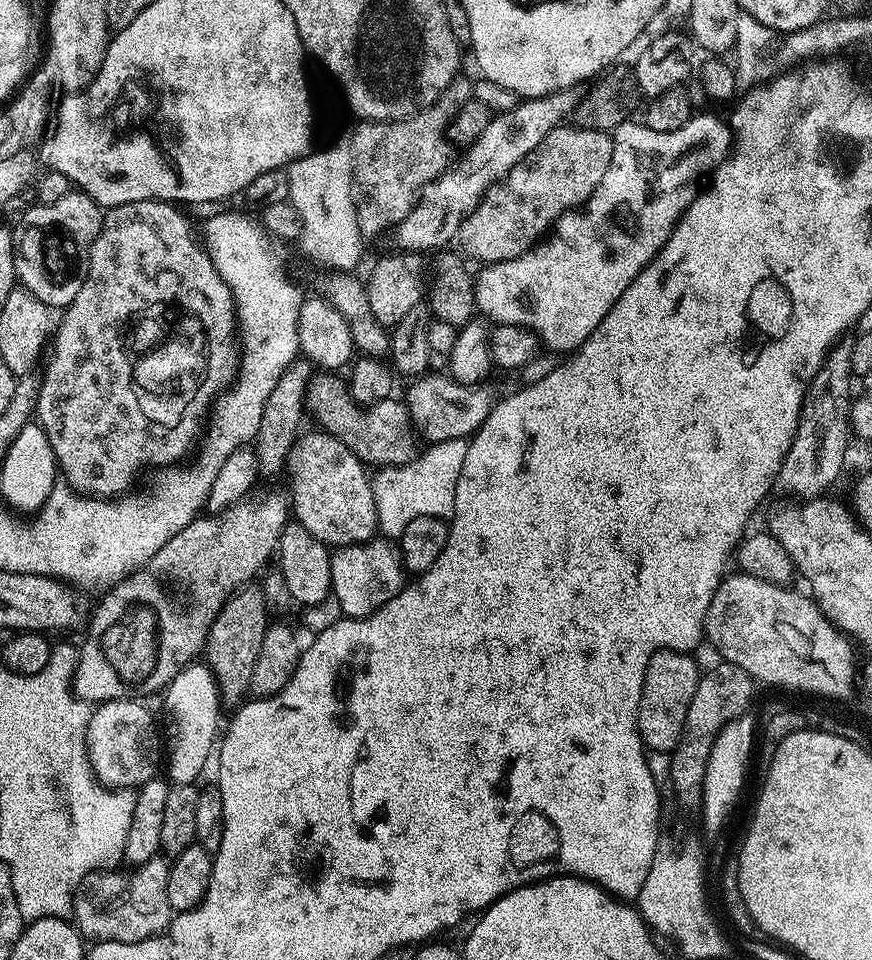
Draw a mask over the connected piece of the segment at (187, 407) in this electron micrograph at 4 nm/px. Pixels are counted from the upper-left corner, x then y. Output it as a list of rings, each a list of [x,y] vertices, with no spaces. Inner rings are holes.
[[[162,200],[116,204],[107,209],[104,212],[102,230],[98,238],[94,238],[92,248],[88,251],[88,263],[84,272],[82,290],[78,290],[74,302],[70,302],[68,307],[63,309],[61,316],[64,317],[61,320],[59,317],[55,325],[54,335],[50,340],[50,351],[43,365],[43,368],[45,367],[44,376],[42,375],[40,380],[35,419],[54,450],[59,475],[63,479],[65,476],[68,479],[65,480],[67,487],[79,495],[89,498],[116,498],[127,493],[124,491],[135,482],[136,475],[147,464],[178,463],[195,446],[196,439],[200,436],[200,427],[203,424],[205,427],[218,397],[237,379],[238,367],[242,362],[242,352],[238,347],[236,300],[232,297],[232,291],[224,279],[220,277],[220,272],[212,261],[211,252],[205,247],[202,240],[196,237],[191,222],[179,211],[183,212],[175,203]]]

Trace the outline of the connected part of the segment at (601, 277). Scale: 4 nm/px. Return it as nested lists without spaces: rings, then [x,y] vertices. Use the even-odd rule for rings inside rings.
[[[708,114],[693,115],[691,120],[686,122],[686,126],[682,126],[678,130],[670,130],[669,132],[659,132],[658,130],[650,130],[647,124],[637,122],[635,119],[629,118],[623,124],[619,124],[617,128],[612,129],[610,135],[612,138],[612,153],[610,154],[610,166],[606,166],[606,174],[602,174],[602,182],[598,182],[598,186],[594,190],[594,194],[590,194],[590,198],[579,210],[573,210],[567,215],[560,217],[554,225],[554,233],[556,236],[549,235],[547,238],[541,239],[540,243],[530,252],[524,252],[516,260],[503,260],[497,264],[489,264],[481,267],[478,275],[475,277],[476,286],[476,306],[477,309],[489,321],[499,322],[502,324],[517,324],[523,328],[531,328],[541,341],[544,340],[556,352],[564,352],[563,354],[571,354],[584,344],[584,339],[591,334],[598,322],[602,322],[602,318],[606,318],[606,314],[610,314],[610,310],[614,306],[614,302],[618,302],[618,298],[622,298],[622,294],[626,290],[626,286],[630,286],[630,282],[634,282],[634,278],[638,278],[641,270],[654,259],[655,256],[666,246],[666,242],[670,238],[670,234],[675,230],[676,224],[684,217],[684,212],[695,202],[698,193],[701,191],[702,183],[700,179],[707,177],[716,171],[716,167],[727,160],[734,147],[734,132],[727,123],[724,124],[716,116],[704,116]]]

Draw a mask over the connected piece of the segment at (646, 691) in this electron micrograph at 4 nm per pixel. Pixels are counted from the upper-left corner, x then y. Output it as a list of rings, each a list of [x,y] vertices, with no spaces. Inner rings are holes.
[[[671,650],[655,652],[650,658],[638,706],[638,730],[645,749],[670,754],[678,746],[682,730],[686,726],[686,710],[690,710],[694,690],[702,675],[702,668],[699,668],[692,658],[687,652]]]

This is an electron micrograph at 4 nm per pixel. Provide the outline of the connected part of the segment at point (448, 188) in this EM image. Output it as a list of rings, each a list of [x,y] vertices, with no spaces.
[[[579,87],[563,88],[545,96],[521,99],[513,112],[493,115],[486,130],[482,130],[473,144],[467,145],[465,152],[468,153],[461,162],[457,161],[421,193],[416,207],[400,225],[399,247],[409,252],[428,254],[431,248],[440,248],[451,240],[453,243],[460,235],[462,222],[478,207],[480,199],[494,185],[506,180],[510,170],[514,170],[526,154],[534,151],[546,134],[561,127],[571,117],[581,95]]]

